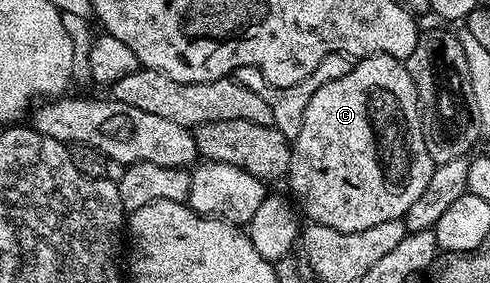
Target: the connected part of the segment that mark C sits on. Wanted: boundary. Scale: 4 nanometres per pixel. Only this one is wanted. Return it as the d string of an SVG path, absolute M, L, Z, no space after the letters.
M387 55L360 58L347 75L323 83L311 95L303 131L292 138L291 144L293 154L287 182L294 194L289 193L310 222L335 227L335 231L367 231L375 223L404 218L411 203L423 195L423 187L427 187L427 179L433 174L433 160L427 155L427 143L423 143L421 106L417 103L415 83L404 64Z

